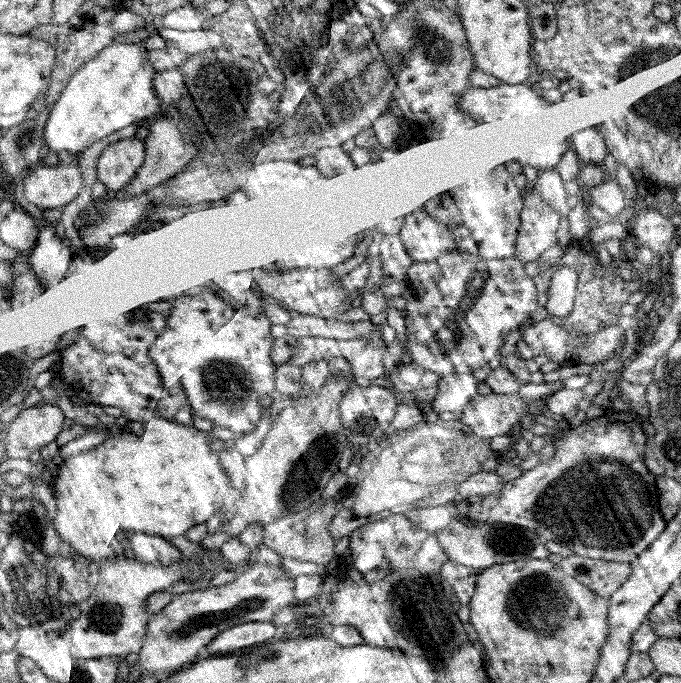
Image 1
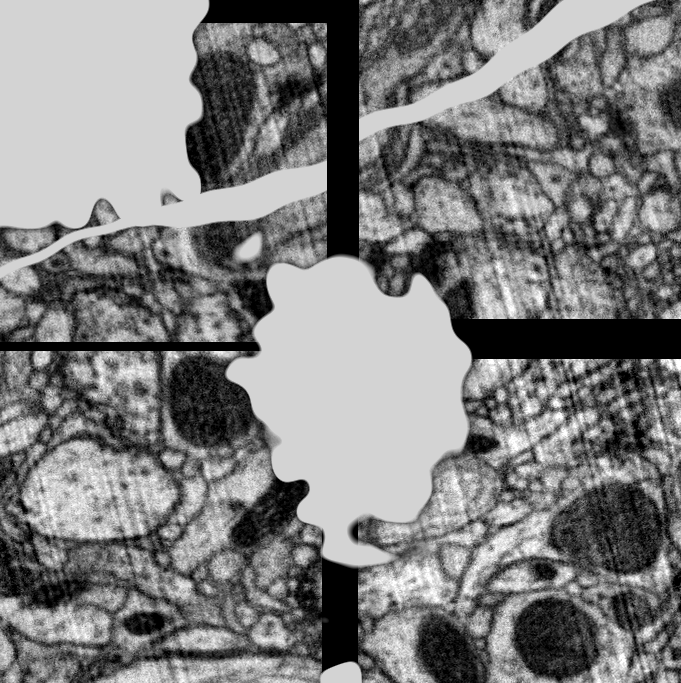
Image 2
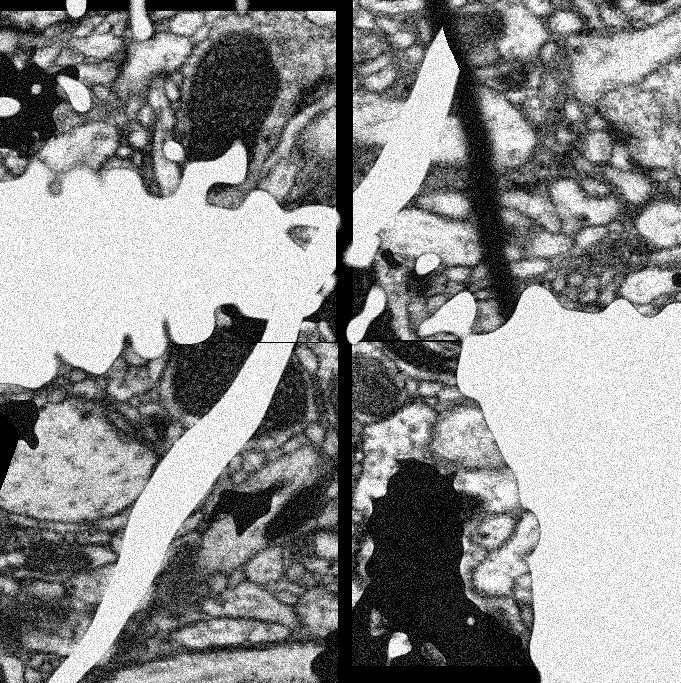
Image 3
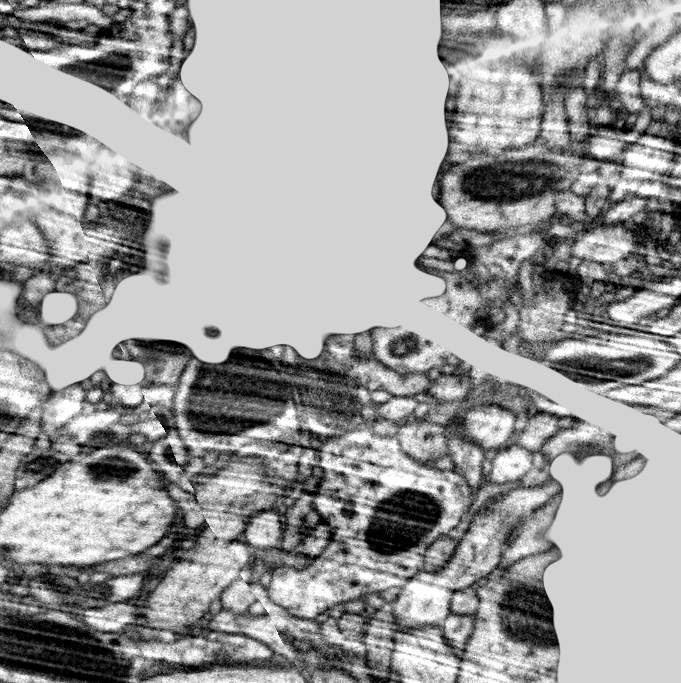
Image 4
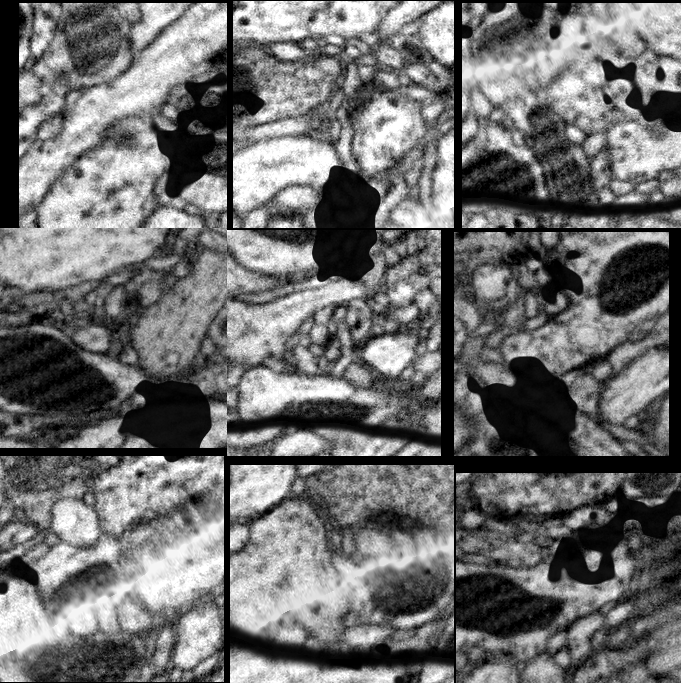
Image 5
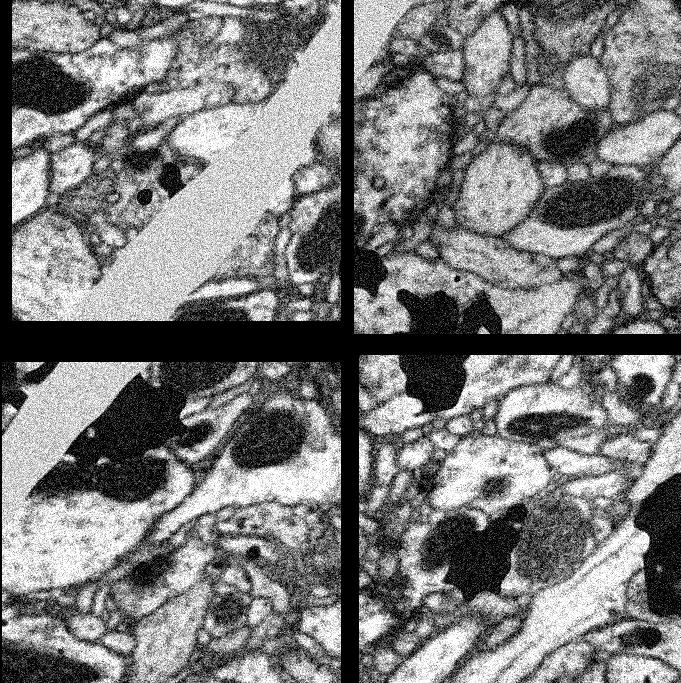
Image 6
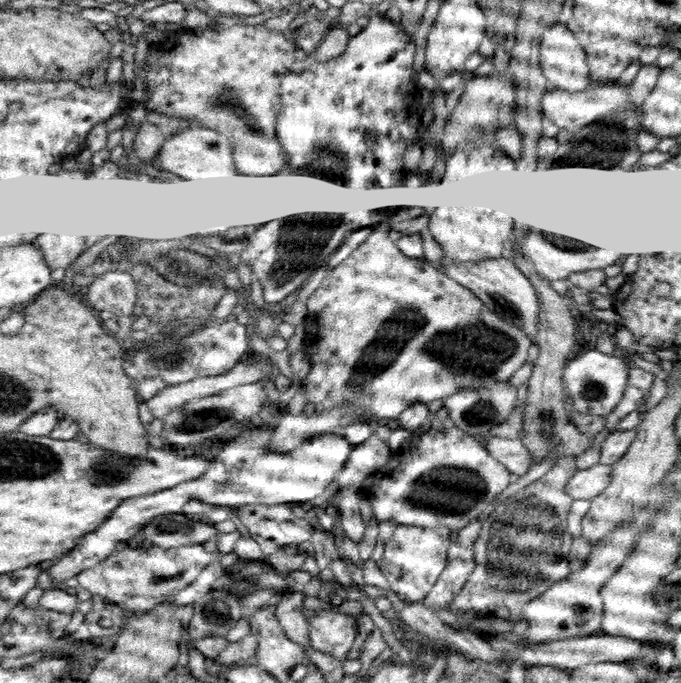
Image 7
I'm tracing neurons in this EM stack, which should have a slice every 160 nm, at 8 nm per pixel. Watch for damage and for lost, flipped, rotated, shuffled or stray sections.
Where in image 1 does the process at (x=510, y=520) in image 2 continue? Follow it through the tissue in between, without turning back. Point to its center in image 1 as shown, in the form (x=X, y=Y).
(x=483, y=483)

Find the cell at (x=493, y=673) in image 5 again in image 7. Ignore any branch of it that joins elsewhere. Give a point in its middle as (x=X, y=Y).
(x=16, y=274)

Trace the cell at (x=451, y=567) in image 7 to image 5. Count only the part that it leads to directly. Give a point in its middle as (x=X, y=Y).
(x=48, y=9)

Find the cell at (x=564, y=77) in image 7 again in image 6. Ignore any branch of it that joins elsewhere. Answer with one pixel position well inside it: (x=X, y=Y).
(x=585, y=78)

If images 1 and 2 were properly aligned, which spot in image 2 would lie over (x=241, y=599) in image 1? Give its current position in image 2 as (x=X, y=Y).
(x=209, y=603)

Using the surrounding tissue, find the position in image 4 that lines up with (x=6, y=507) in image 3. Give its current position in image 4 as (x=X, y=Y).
(x=34, y=547)

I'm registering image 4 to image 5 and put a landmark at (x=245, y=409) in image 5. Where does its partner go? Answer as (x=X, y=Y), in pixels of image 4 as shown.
(x=474, y=390)

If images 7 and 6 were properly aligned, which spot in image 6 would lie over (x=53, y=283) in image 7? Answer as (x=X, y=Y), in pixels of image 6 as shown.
(x=40, y=213)

